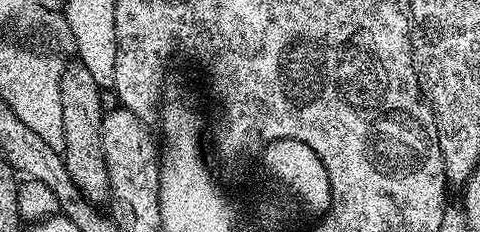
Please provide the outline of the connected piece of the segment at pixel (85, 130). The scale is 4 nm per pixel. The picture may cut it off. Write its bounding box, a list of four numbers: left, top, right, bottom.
[61,60,109,204]

